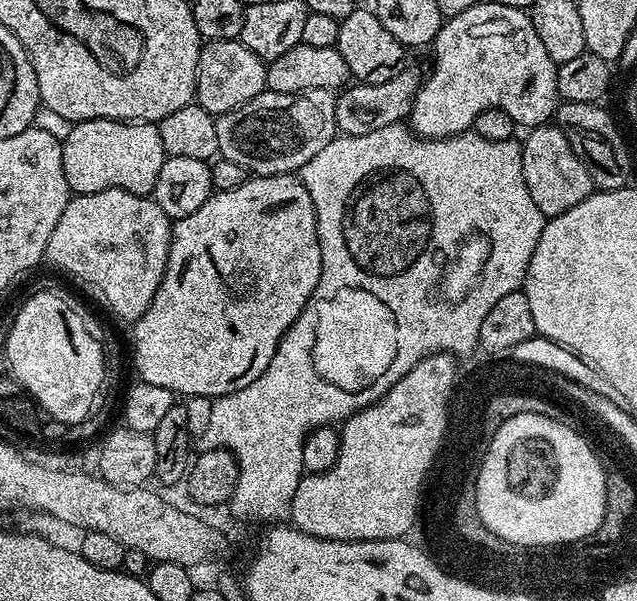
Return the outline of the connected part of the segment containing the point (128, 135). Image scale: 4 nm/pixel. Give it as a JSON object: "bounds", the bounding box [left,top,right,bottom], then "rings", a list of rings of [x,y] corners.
{"bounds":[62,119,165,194],"rings":[[[110,119],[77,121],[62,142],[62,167],[73,194],[107,189],[151,194],[158,183],[158,171],[162,171],[165,156],[162,135],[158,135],[152,123]]]}

